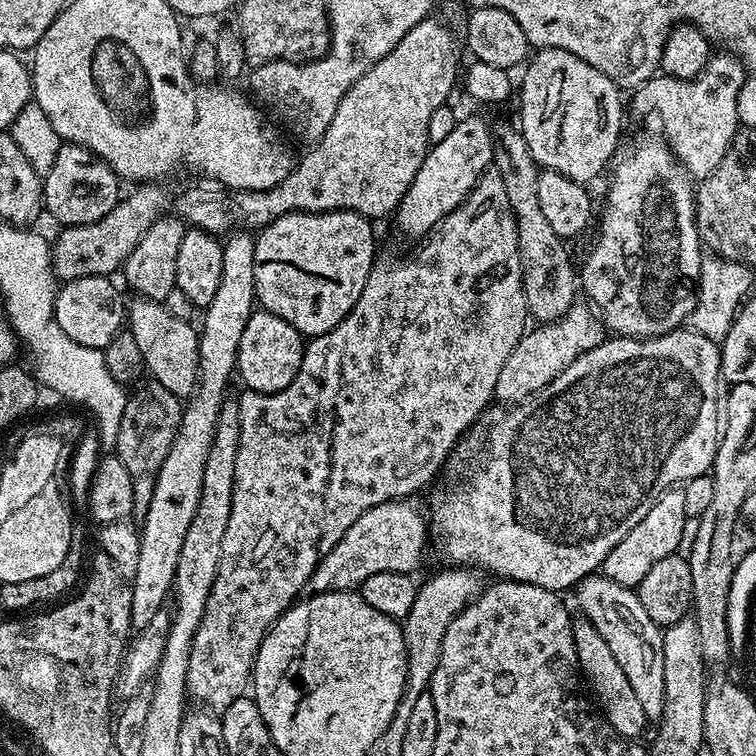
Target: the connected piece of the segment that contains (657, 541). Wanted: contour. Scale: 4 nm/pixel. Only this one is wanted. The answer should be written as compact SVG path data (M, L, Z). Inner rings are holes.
M683 487L671 488L654 506L650 506L650 514L646 514L646 518L642 518L642 522L638 522L638 526L634 526L634 530L630 530L630 534L626 534L626 538L622 538L622 542L618 542L618 546L614 546L610 554L606 554L602 565L603 576L618 582L618 586L635 590L662 558L681 551L680 543L683 540L685 543L684 527L687 524L690 524L690 518L686 514L686 494Z

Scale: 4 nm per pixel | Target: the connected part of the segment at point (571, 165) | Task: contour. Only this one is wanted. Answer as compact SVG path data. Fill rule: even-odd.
M557 48L539 49L523 72L524 81L518 84L518 127L530 146L530 154L534 154L534 162L541 169L549 168L574 182L591 185L591 180L598 179L604 167L606 172L617 155L624 112L626 116L625 101L620 101L621 88L602 70L594 70L590 62Z

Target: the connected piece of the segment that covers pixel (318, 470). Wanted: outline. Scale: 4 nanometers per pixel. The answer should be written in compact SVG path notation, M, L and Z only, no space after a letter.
M489 170L481 174L480 181L474 186L471 194L459 206L444 219L443 222L437 224L427 236L423 237L420 249L413 256L408 256L405 260L383 260L377 259L372 265L370 274L366 278L366 286L362 286L362 294L358 294L358 302L354 302L354 306L350 310L350 314L346 314L346 318L342 318L342 322L338 322L338 326L334 326L334 330L330 330L321 336L313 336L304 345L304 357L302 358L302 366L298 370L298 374L294 378L294 382L290 382L290 386L286 386L286 390L278 390L277 392L250 392L247 390L239 393L240 401L240 437L238 438L238 462L234 462L234 502L230 506L230 523L226 526L226 538L222 538L222 558L218 562L218 574L214 578L214 586L210 590L210 598L206 602L206 610L202 614L202 622L198 626L198 630L192 639L190 646L190 666L186 670L186 682L188 683L188 696L193 700L196 699L197 705L203 706L205 709L211 710L217 714L222 714L230 706L230 702L234 702L240 696L245 695L249 691L250 681L252 678L252 667L256 661L256 652L260 649L260 643L264 640L264 635L272 629L272 625L276 623L278 617L293 604L297 603L298 597L307 589L308 579L310 574L314 574L314 570L318 566L318 562L322 562L322 558L326 554L330 554L330 550L334 550L334 546L338 546L338 542L342 538L342 534L346 534L346 530L350 530L350 526L354 526L354 522L358 522L358 518L362 514L366 514L366 510L370 510L374 506L378 506L387 500L403 500L405 498L415 497L415 492L419 488L424 488L436 476L436 471L444 464L444 459L452 452L452 447L460 440L460 435L475 422L480 416L480 411L487 406L488 403L493 403L496 383L498 382L498 374L502 374L502 366L506 366L506 358L510 358L510 354L514 350L514 346L518 346L518 342L524 337L526 325L529 323L530 317L528 314L528 303L524 297L524 271L520 265L520 247L518 246L518 230L514 222L514 214L510 210L510 202L506 198L506 190L502 186L502 174L498 174L495 170Z

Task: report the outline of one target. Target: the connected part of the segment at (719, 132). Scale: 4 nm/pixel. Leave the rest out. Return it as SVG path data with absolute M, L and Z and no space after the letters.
M716 54L704 67L702 74L692 80L679 80L663 74L653 76L641 88L637 88L631 93L630 112L631 115L633 112L636 116L656 115L657 122L664 127L663 139L672 149L672 153L676 155L677 160L684 165L688 175L697 181L705 180L718 166L718 162L722 162L722 158L734 138L736 129L741 127L738 118L738 90L745 78L744 67L740 65L737 57L731 54Z

